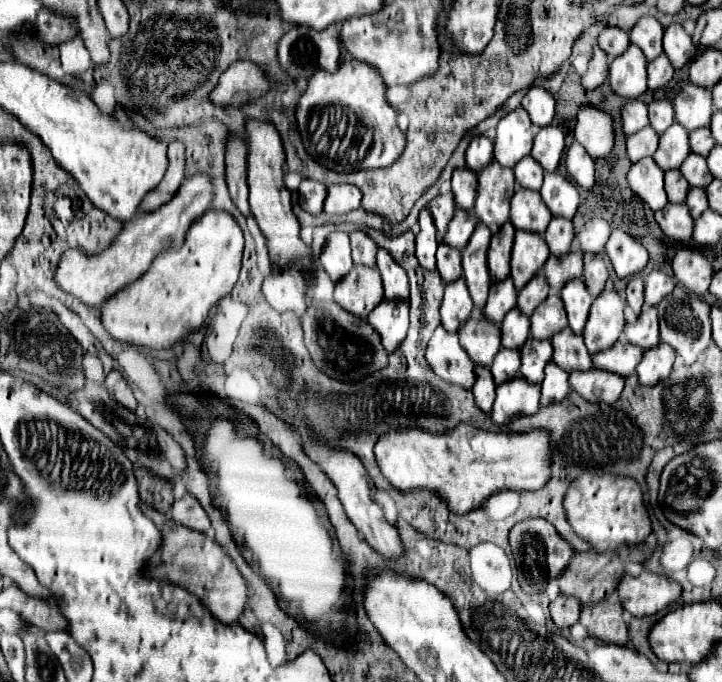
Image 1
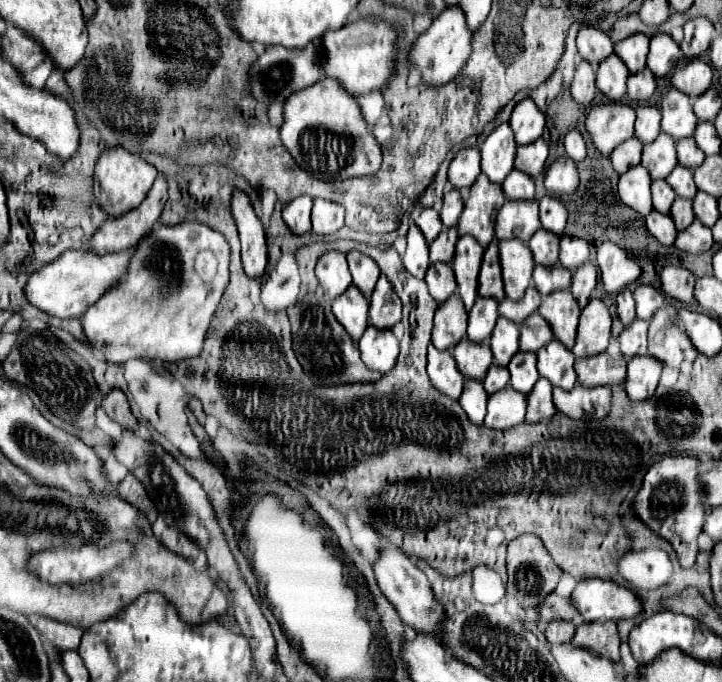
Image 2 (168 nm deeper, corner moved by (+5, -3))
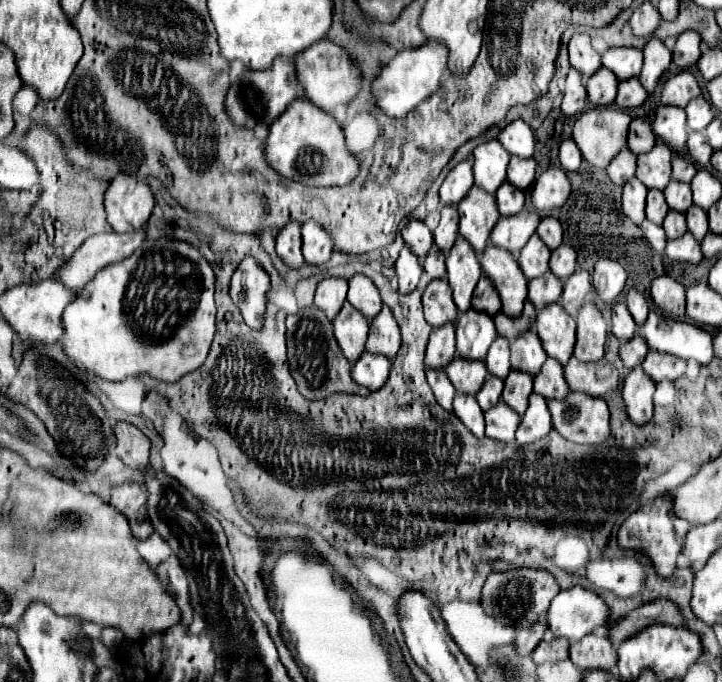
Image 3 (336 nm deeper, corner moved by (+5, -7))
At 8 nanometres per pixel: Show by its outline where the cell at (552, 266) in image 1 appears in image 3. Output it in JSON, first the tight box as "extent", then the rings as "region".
{"extent":[529,271,563,309],"region":[[[547,271],[545,275],[529,281],[529,301],[535,309],[543,309],[545,305],[551,305],[561,297],[561,285],[563,281]]]}

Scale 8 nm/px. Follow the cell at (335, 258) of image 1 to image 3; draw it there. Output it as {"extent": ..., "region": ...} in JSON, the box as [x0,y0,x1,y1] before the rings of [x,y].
{"extent":[315,277,347,321],"region":[[[327,277],[317,285],[315,305],[327,315],[329,321],[333,321],[345,303],[345,295],[347,295],[347,281]]]}

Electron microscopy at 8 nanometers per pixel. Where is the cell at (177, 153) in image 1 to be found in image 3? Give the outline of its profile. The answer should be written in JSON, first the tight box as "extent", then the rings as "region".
{"extent":[57,229,145,291],"region":[[[145,229],[137,233],[101,233],[89,237],[65,265],[59,267],[57,279],[69,289],[79,291],[95,273],[107,265],[119,263],[129,257],[145,241]]]}

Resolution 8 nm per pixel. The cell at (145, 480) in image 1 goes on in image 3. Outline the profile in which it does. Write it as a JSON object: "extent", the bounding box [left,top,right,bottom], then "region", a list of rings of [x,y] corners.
{"extent":[109,483,153,541],"region":[[[139,483],[117,485],[111,493],[109,505],[127,517],[135,541],[145,541],[153,533],[153,525],[147,515],[147,497]]]}

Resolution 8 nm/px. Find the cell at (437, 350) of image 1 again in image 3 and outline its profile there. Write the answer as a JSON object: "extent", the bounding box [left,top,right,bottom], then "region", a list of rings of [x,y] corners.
{"extent":[427,369,455,411],"region":[[[429,369],[427,371],[427,383],[429,383],[429,387],[431,387],[437,403],[445,411],[451,411],[451,403],[453,403],[453,397],[455,397],[455,389],[449,383],[449,379],[445,377],[445,371],[443,369]]]}

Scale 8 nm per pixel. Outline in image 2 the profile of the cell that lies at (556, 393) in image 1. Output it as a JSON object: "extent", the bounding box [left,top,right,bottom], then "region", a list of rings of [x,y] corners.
{"extent":[527,379,557,423],"region":[[[539,379],[537,385],[533,387],[533,391],[527,395],[527,423],[535,423],[535,421],[543,421],[553,417],[553,413],[557,413],[555,405],[553,405],[553,395],[551,395],[553,385],[547,379]]]}

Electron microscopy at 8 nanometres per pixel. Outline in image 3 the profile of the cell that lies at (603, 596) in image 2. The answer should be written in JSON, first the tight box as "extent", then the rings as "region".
{"extent":[547,587,609,641],"region":[[[583,587],[561,591],[547,611],[547,625],[555,637],[579,641],[593,629],[607,625],[609,609],[599,595]]]}

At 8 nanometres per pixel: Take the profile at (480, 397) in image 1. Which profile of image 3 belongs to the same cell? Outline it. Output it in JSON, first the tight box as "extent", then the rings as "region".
{"extent":[453,393,485,437],"region":[[[457,393],[453,401],[453,413],[457,419],[477,437],[485,437],[485,421],[483,421],[483,411],[477,405],[475,397],[465,397],[465,393]]]}

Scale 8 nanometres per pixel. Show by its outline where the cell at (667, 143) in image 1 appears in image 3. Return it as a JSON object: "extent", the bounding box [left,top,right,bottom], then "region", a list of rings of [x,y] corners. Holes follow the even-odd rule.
{"extent":[637,143,671,189],"region":[[[657,143],[649,153],[637,157],[637,179],[647,189],[665,189],[671,181],[671,149],[663,143]],[[669,163],[669,169],[665,167]]]}

